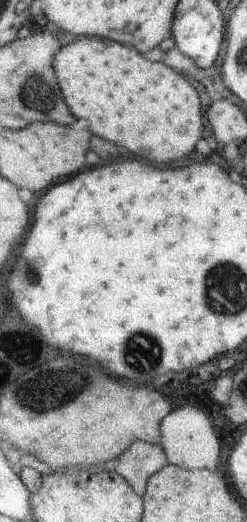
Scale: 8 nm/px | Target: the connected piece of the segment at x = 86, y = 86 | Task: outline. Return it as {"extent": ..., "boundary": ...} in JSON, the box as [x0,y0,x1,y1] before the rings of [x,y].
{"extent":[53,37,203,161],"boundary":[[[83,37],[63,46],[56,53],[53,67],[58,77],[59,87],[77,119],[87,119],[91,131],[115,145],[127,147],[129,151],[149,157],[155,161],[177,161],[193,151],[195,141],[203,131],[203,117],[199,107],[199,97],[195,89],[175,71],[161,63],[145,59],[132,45],[125,46],[112,39]]]}

